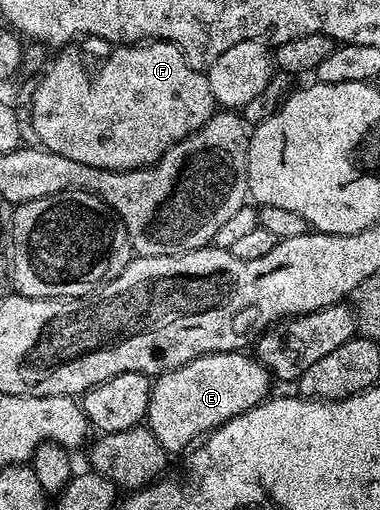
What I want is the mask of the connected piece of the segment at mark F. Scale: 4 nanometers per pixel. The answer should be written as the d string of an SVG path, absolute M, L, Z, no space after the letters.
M141 42L116 46L113 54L91 74L80 54L64 48L48 66L32 94L32 130L41 147L58 156L103 170L137 170L152 166L174 144L210 120L217 103L204 70L196 70L173 42Z

